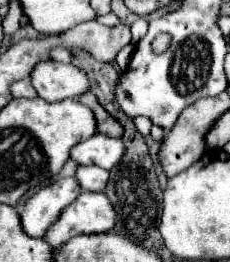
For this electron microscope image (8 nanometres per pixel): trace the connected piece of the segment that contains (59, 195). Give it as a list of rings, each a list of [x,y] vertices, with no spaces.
[[[61,178],[29,196],[21,210],[23,232],[33,238],[41,238],[45,230],[59,218],[61,210],[77,198],[79,190],[81,188],[75,178]]]

